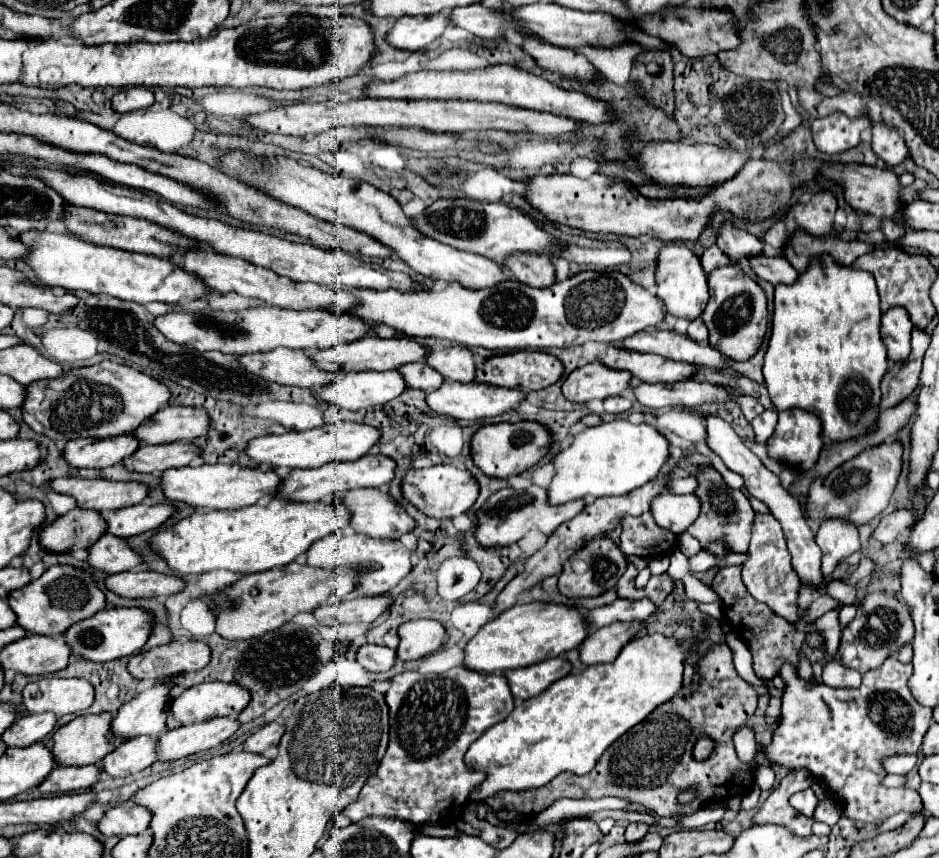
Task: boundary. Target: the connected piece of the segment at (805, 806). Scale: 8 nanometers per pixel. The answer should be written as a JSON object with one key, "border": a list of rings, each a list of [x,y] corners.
{"border":[[[804,789],[804,791],[800,791],[800,793],[796,793],[796,795],[792,795],[792,807],[796,809],[796,811],[800,811],[802,815],[806,815],[806,817],[812,817],[814,815],[814,809],[816,809],[816,805],[818,805],[818,799],[816,799],[816,795],[814,795],[814,791],[812,789]]]}

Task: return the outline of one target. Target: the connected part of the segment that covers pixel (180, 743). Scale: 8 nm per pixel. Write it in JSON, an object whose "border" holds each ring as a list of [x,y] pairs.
{"border":[[[214,717],[166,731],[158,739],[158,757],[160,761],[176,761],[186,755],[212,749],[230,739],[238,727],[240,721],[236,717]]]}

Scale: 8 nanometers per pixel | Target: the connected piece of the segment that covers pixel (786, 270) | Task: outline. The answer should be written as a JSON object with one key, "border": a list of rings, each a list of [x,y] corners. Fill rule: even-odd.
{"border":[[[760,253],[760,255],[748,255],[748,261],[754,273],[772,285],[778,285],[778,283],[792,285],[798,277],[798,271],[784,257],[776,257],[776,255],[768,257]]]}

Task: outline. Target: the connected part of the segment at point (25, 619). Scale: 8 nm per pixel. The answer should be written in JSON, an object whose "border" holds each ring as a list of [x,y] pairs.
{"border":[[[54,565],[44,571],[44,575],[26,587],[12,591],[8,605],[18,617],[18,625],[30,633],[38,635],[64,635],[68,627],[80,619],[88,619],[106,607],[106,595],[98,587],[96,579],[88,569],[72,565]]]}

